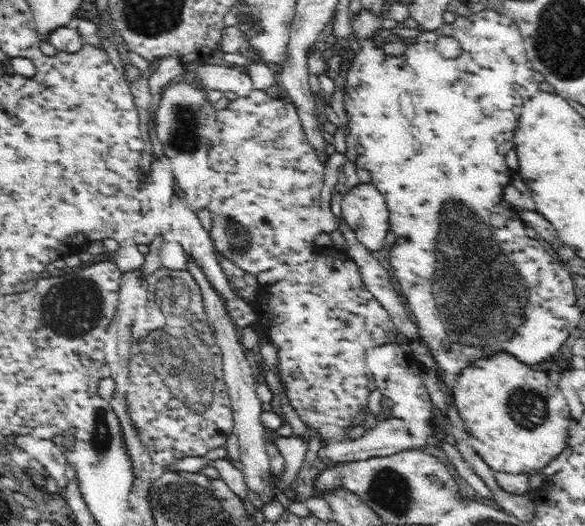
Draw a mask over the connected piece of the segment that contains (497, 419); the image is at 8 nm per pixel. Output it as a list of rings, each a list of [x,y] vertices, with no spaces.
[[[493,351],[492,355],[483,355],[478,358],[479,361],[474,365],[469,365],[462,371],[462,375],[456,379],[456,385],[454,385],[454,401],[452,405],[455,406],[459,413],[460,419],[464,421],[468,434],[470,435],[470,441],[472,443],[473,450],[495,471],[502,472],[514,472],[514,473],[531,473],[540,472],[546,463],[550,459],[556,457],[556,453],[560,453],[560,445],[564,445],[564,433],[568,433],[568,417],[566,417],[566,399],[560,390],[542,371],[534,371],[532,367],[528,367],[529,363],[521,362],[515,355],[507,353],[507,351]]]

